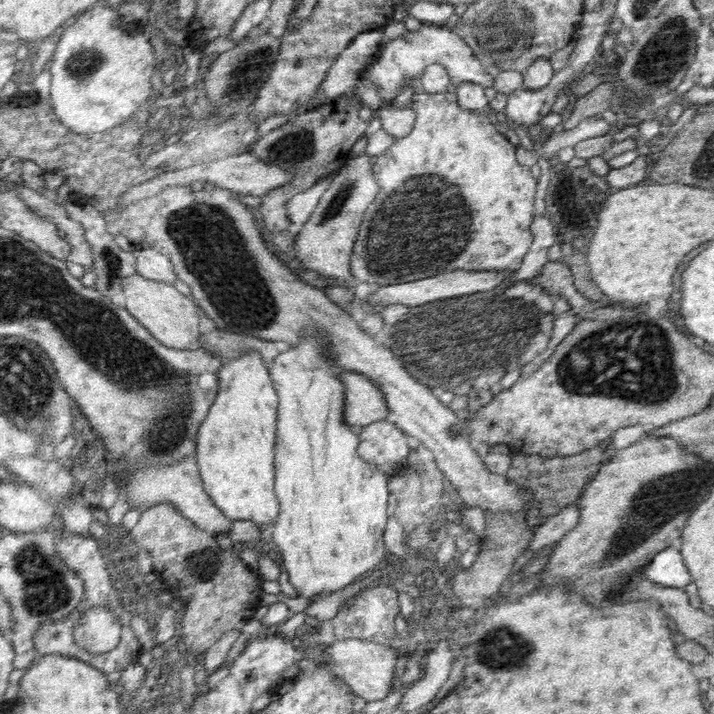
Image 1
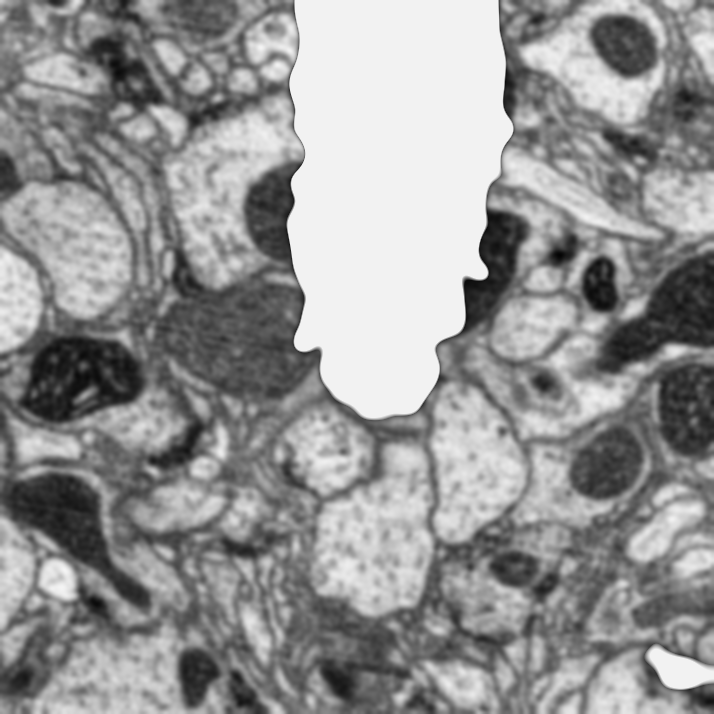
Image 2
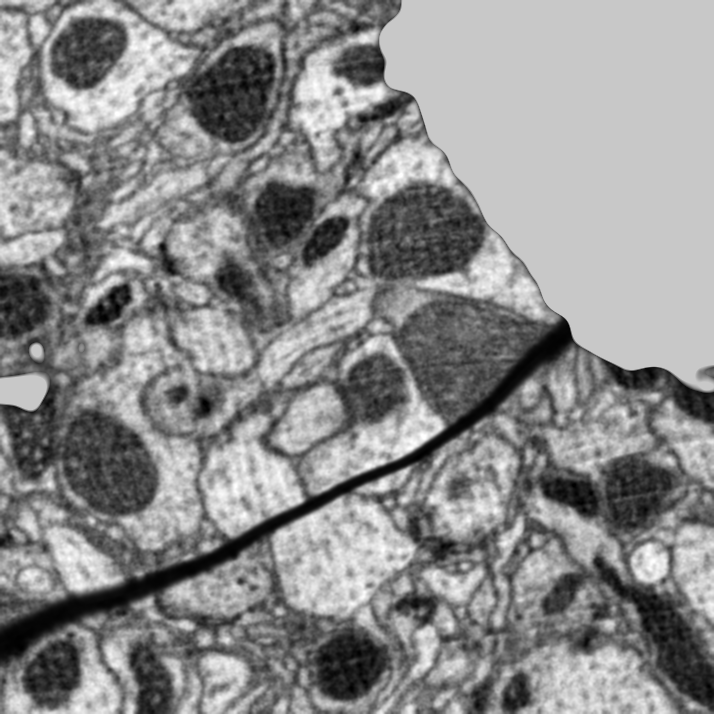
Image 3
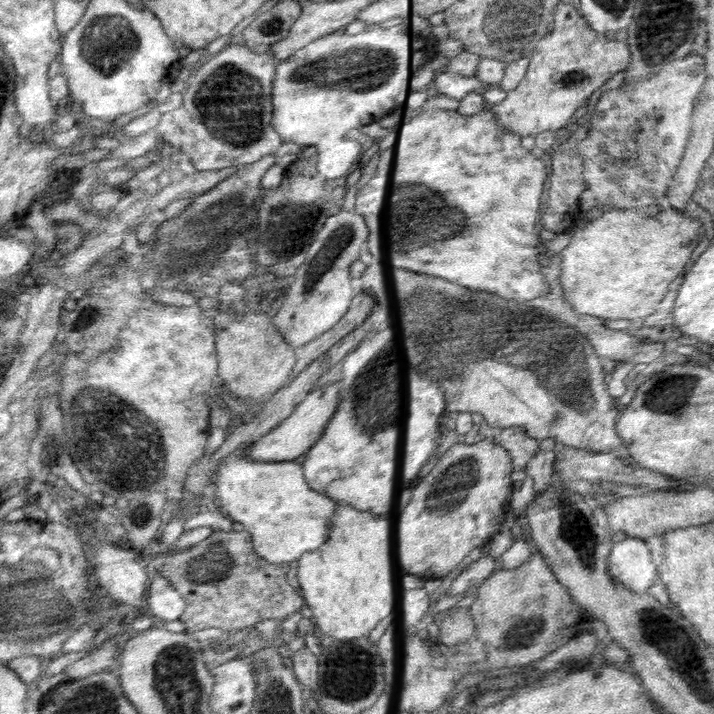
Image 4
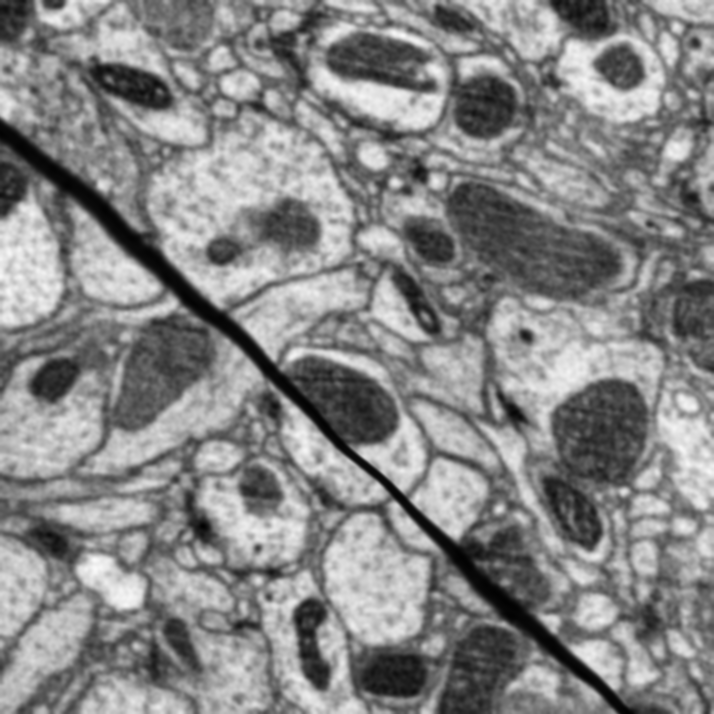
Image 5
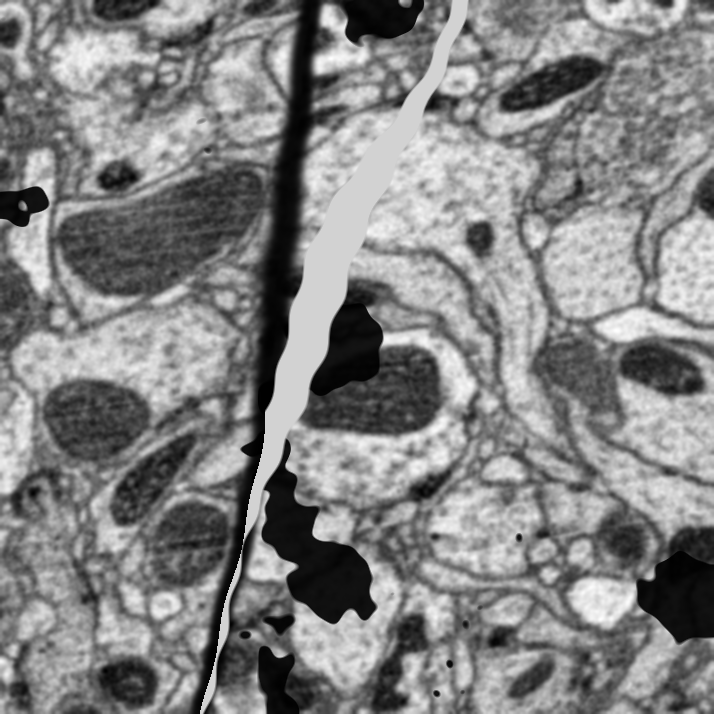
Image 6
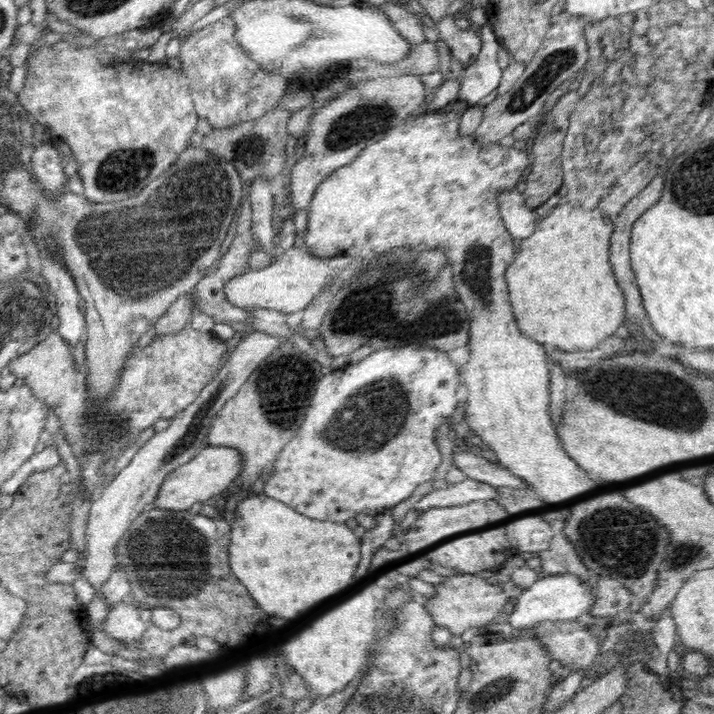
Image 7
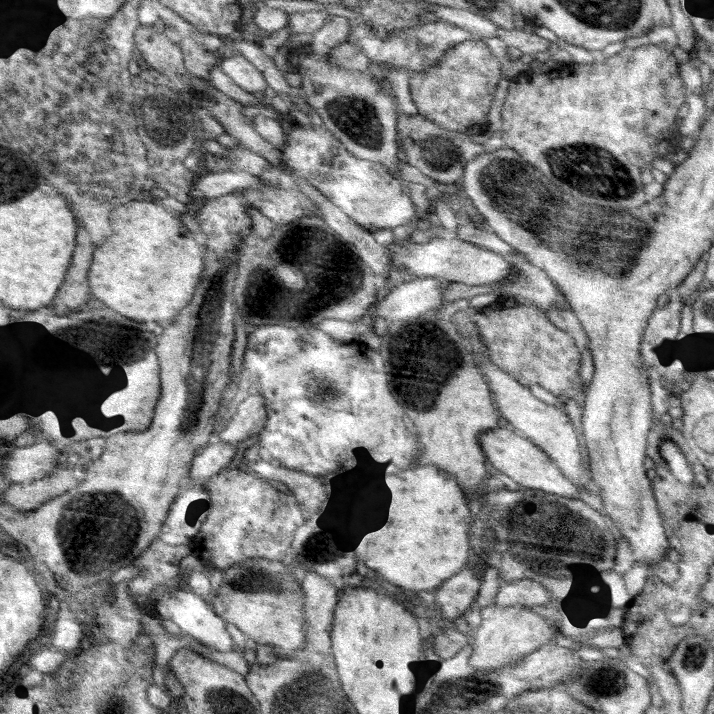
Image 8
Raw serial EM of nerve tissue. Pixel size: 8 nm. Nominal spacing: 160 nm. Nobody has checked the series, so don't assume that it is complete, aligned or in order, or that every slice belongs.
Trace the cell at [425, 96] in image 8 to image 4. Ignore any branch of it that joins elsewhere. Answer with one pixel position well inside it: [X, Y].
[226, 117]

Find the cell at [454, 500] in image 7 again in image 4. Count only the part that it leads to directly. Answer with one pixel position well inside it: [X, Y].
[521, 449]

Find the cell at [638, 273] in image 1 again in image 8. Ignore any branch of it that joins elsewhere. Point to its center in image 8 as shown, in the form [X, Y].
[148, 271]

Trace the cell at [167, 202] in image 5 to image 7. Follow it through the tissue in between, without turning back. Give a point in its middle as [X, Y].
[420, 184]

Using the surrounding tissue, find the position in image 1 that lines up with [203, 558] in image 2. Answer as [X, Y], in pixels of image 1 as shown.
[502, 553]

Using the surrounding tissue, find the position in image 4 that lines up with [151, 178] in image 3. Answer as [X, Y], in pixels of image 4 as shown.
[160, 179]

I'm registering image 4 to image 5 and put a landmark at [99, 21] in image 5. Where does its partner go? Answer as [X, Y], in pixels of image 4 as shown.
[577, 26]

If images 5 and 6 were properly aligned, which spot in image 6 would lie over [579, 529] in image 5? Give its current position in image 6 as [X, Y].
[127, 518]

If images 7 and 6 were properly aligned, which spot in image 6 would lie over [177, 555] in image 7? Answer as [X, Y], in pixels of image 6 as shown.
[190, 535]

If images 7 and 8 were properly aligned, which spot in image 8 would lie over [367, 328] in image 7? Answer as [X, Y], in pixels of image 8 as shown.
[331, 302]

